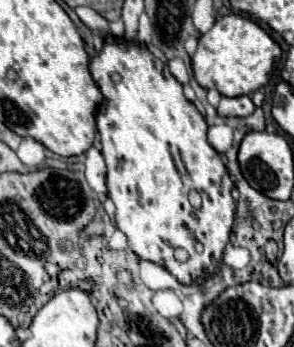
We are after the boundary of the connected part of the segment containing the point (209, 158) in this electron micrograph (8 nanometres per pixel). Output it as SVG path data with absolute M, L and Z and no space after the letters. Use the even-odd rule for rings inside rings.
M106 42L96 58L92 58L90 72L106 100L102 102L102 114L98 114L96 126L108 166L108 196L116 206L116 226L126 234L128 248L140 260L164 266L184 286L192 286L204 272L214 276L232 236L236 200L232 198L234 182L230 180L220 154L206 140L208 126L204 116L184 98L182 84L170 74L168 64L156 60L148 48L140 48L136 42ZM114 76L120 80L114 82ZM190 190L196 190L202 196L202 210L198 212L194 212L188 202ZM196 242L202 242L202 252L196 252ZM178 248L188 252L186 262L174 258L174 250Z

